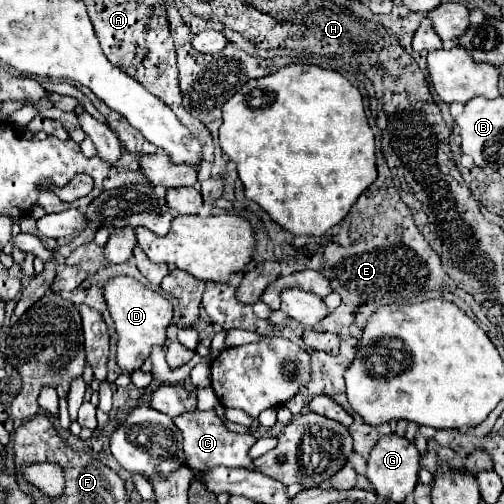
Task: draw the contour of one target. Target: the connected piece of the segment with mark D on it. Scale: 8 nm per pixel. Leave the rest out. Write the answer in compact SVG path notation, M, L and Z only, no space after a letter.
M112 277L104 285L104 299L108 303L108 311L118 335L116 363L126 373L132 373L140 369L142 363L150 357L152 345L166 343L166 327L172 319L172 303L164 295L146 289L132 277Z

